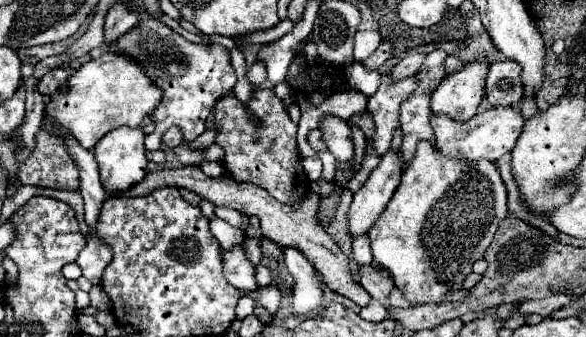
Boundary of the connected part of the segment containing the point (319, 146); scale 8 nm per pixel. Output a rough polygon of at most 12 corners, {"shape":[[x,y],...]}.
{"shape":[[311,130],[307,134],[309,146],[315,152],[327,150],[321,130]]}

